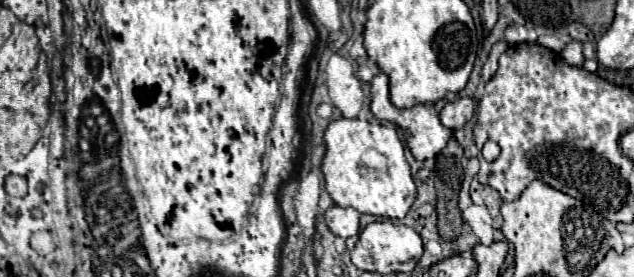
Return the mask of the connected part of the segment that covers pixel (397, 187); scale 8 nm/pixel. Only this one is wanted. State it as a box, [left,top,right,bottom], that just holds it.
[322,114,416,220]

